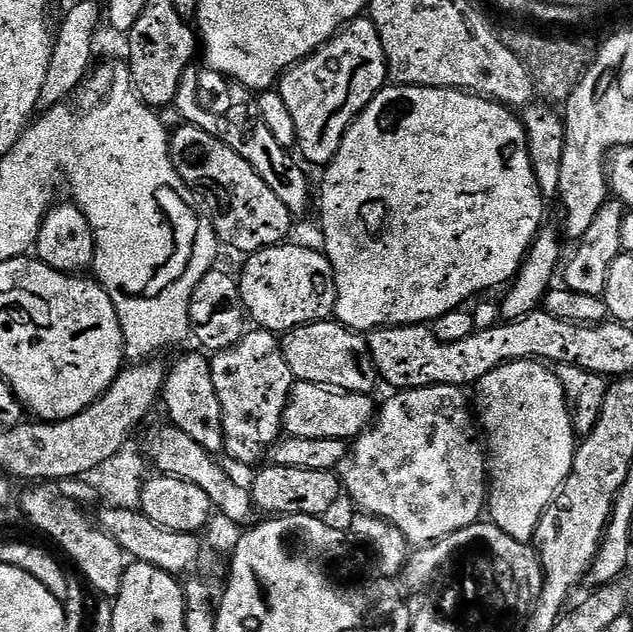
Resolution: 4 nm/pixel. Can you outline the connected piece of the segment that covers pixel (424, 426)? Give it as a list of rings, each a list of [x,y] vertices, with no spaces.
[[[431,385],[421,389],[405,389],[393,392],[391,394],[392,398],[381,409],[379,406],[378,416],[372,424],[359,437],[355,438],[350,449],[350,460],[342,473],[343,492],[347,496],[348,493],[352,496],[353,503],[358,507],[357,510],[373,513],[376,517],[391,521],[394,527],[398,527],[398,531],[402,531],[402,535],[406,535],[408,542],[416,547],[428,546],[443,539],[443,537],[451,535],[452,532],[462,531],[463,528],[470,527],[481,520],[480,512],[483,514],[486,509],[486,502],[490,496],[490,461],[486,456],[481,434],[478,432],[478,421],[474,416],[469,394],[467,397],[464,393],[467,392],[458,385]]]

